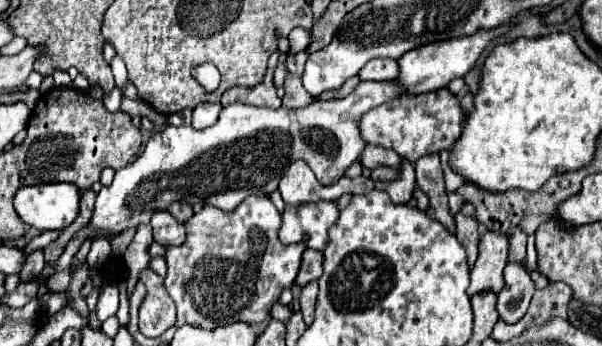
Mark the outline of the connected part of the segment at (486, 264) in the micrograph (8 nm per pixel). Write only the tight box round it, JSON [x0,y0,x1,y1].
[469,232,507,296]

